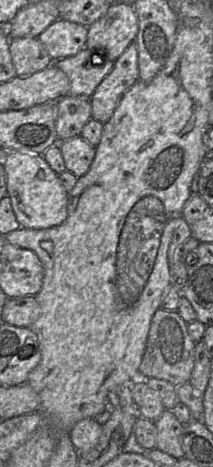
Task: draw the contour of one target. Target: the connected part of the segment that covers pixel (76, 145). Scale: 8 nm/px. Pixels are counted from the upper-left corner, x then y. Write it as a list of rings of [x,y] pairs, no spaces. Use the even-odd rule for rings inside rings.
[[[79,135],[59,142],[59,148],[67,171],[77,178],[87,173],[95,157],[94,146]]]

